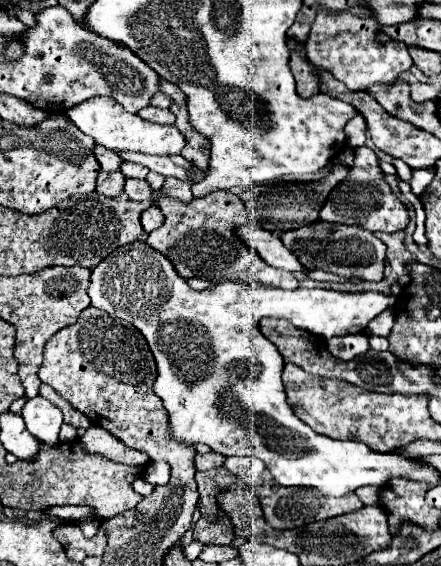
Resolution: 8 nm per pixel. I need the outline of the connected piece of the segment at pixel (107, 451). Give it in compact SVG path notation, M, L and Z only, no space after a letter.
M90 426L86 430L86 434L80 438L80 442L84 444L84 448L88 448L88 452L108 456L108 458L112 458L116 462L122 462L122 464L144 466L148 462L148 454L138 452L134 448L126 448L116 436L106 432L102 426Z

